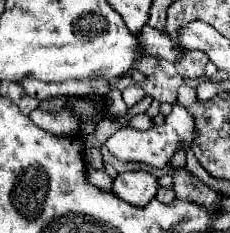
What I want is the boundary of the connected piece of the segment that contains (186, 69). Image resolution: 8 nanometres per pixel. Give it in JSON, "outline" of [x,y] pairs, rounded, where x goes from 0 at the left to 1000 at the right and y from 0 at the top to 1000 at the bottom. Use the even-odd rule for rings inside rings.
{"outline":[[[804,223],[804,249],[778,258],[761,283],[770,283],[770,309],[804,343],[865,343],[891,326],[883,300],[891,300],[900,266],[909,266],[909,249],[883,223]]]}

